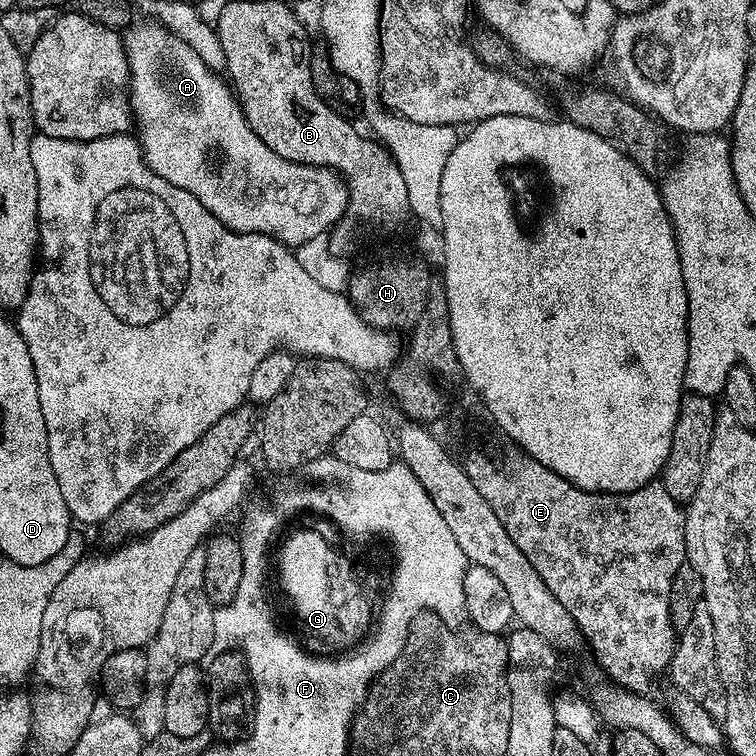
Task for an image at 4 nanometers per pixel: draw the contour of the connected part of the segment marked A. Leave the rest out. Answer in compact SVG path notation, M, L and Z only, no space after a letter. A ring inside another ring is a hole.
M133 23L122 36L128 59L134 128L150 170L166 178L170 186L194 194L214 218L235 232L257 232L289 246L331 233L349 203L348 186L342 177L330 168L299 164L274 154L254 134L235 91L212 73L215 71L185 40L179 40L163 24L151 23Z

